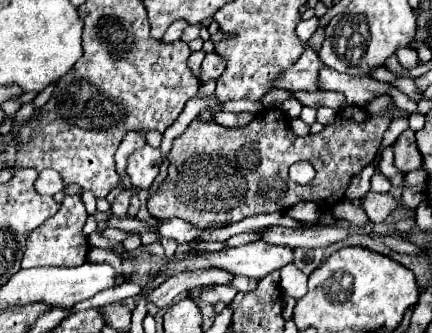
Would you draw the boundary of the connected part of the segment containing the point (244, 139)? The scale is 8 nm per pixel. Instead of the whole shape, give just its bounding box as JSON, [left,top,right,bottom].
[148,106,390,228]

